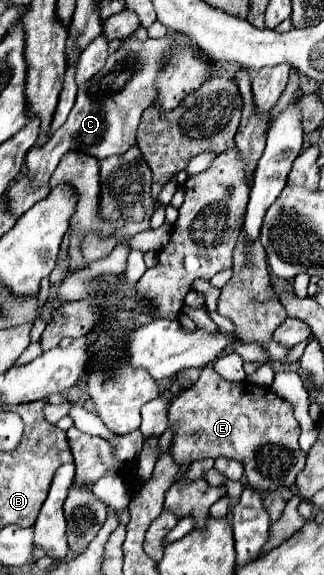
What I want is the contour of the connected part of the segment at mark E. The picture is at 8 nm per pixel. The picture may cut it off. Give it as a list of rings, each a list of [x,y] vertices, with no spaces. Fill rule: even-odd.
[[[209,364],[201,370],[199,380],[183,390],[167,410],[169,428],[173,430],[171,456],[175,464],[191,464],[203,458],[235,458],[247,466],[249,486],[267,492],[289,488],[303,470],[307,454],[299,448],[299,424],[293,408],[271,388],[249,382],[229,382]]]

